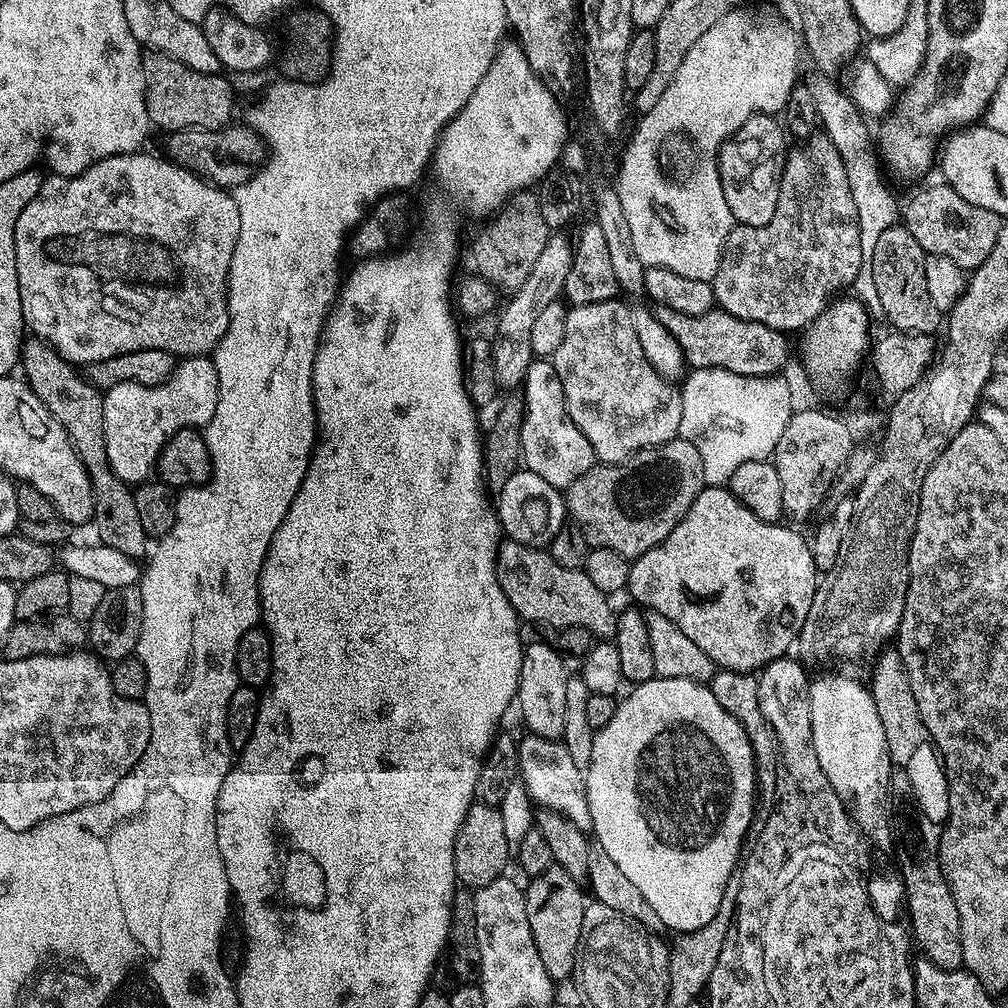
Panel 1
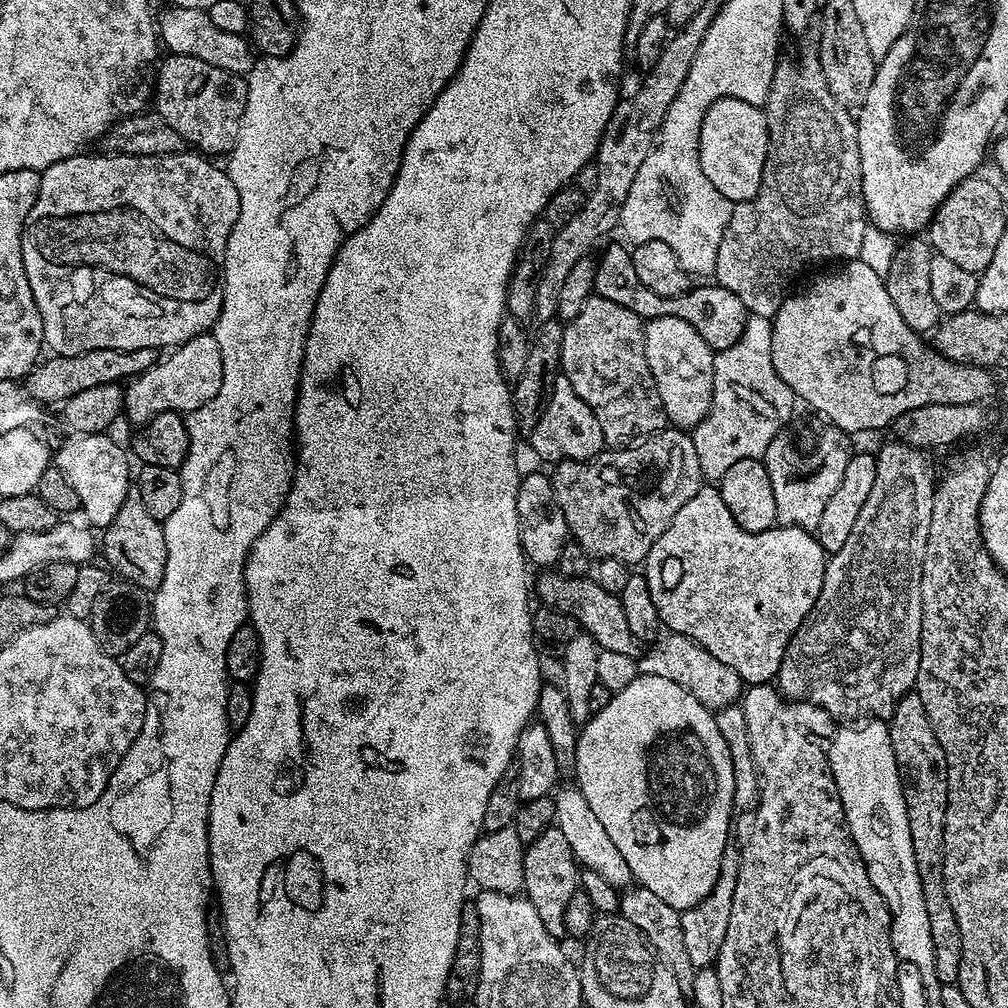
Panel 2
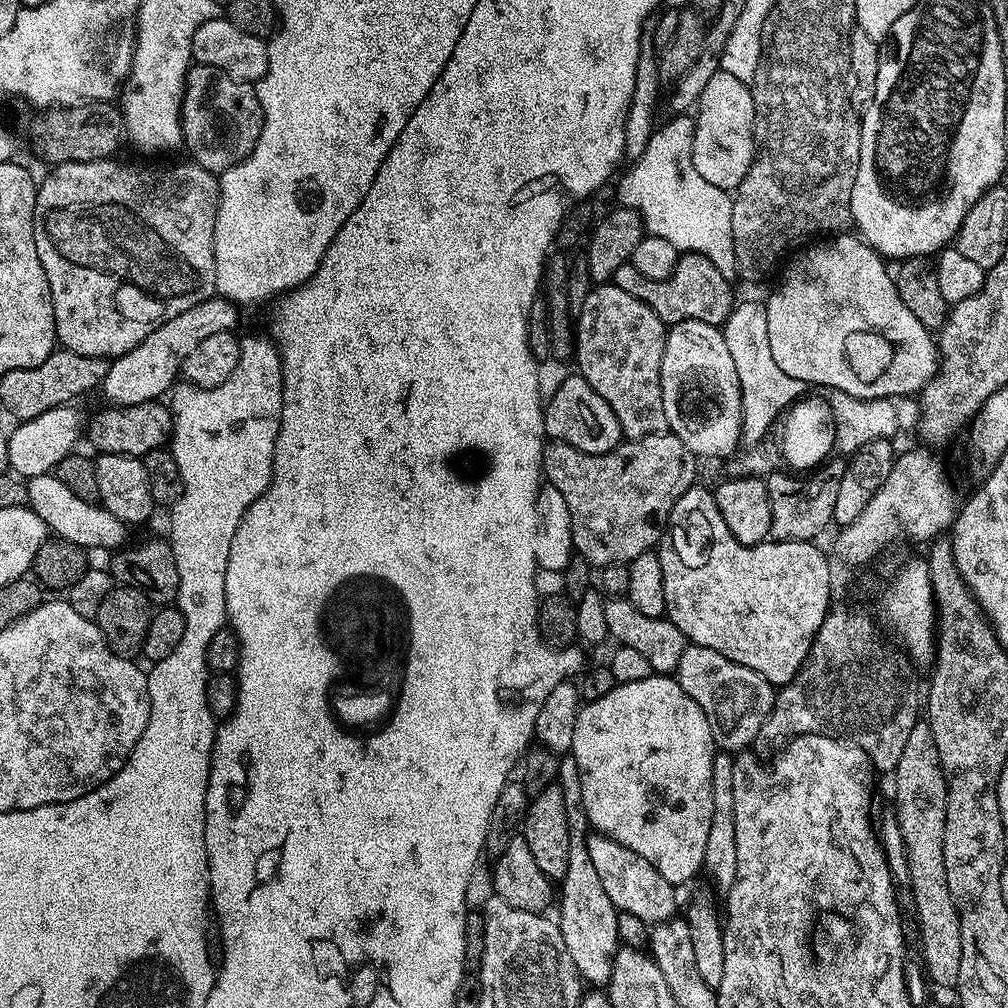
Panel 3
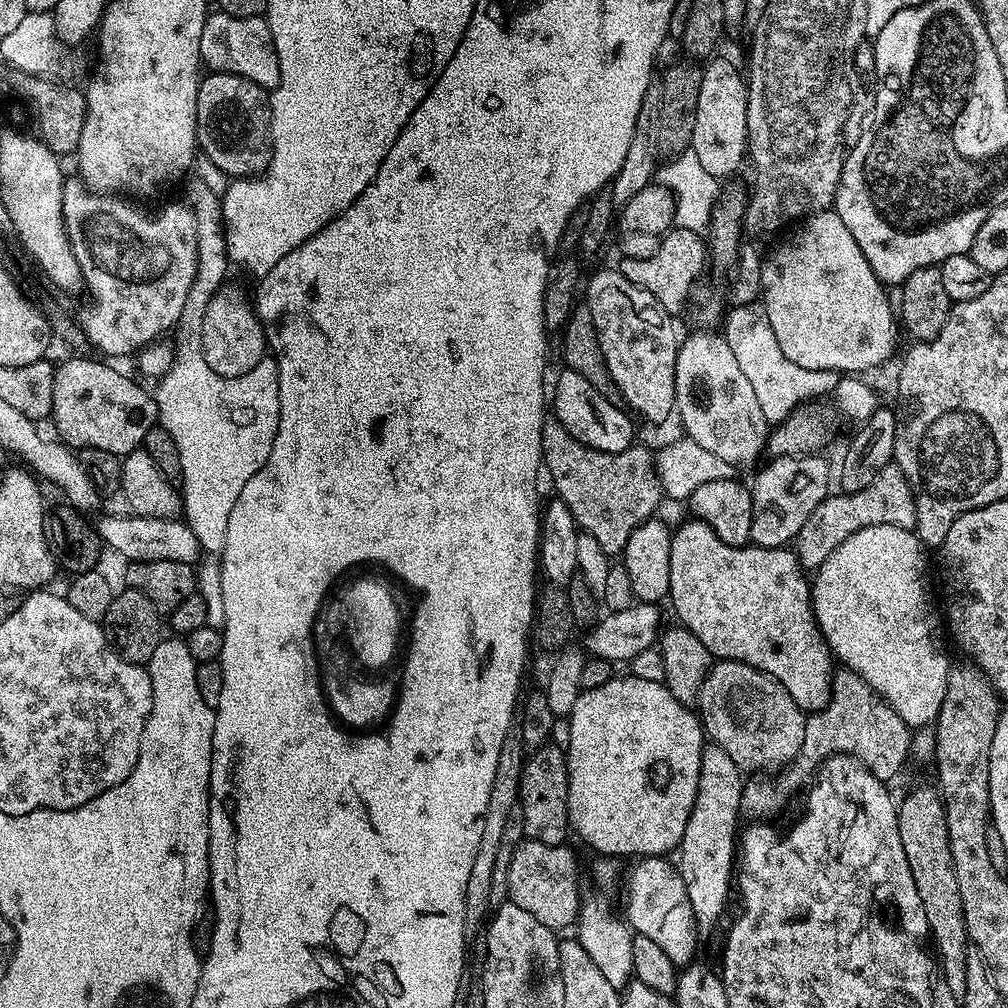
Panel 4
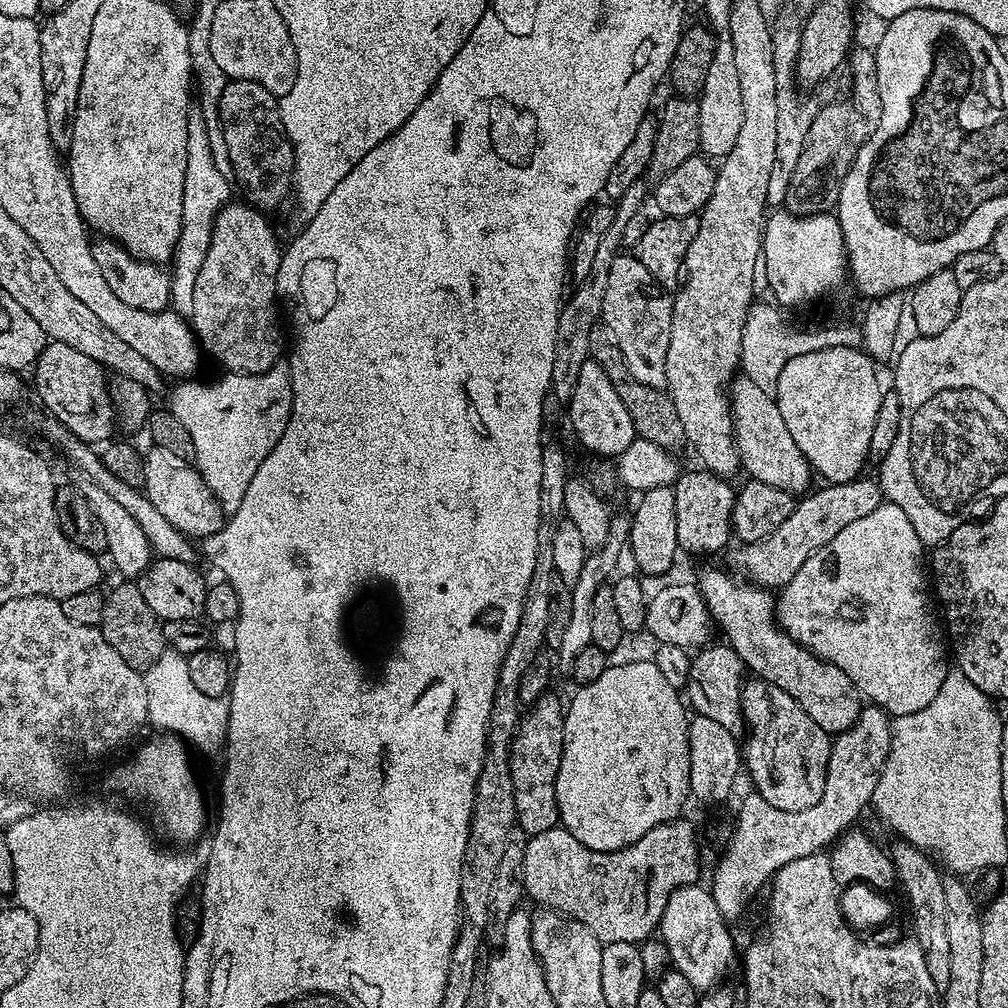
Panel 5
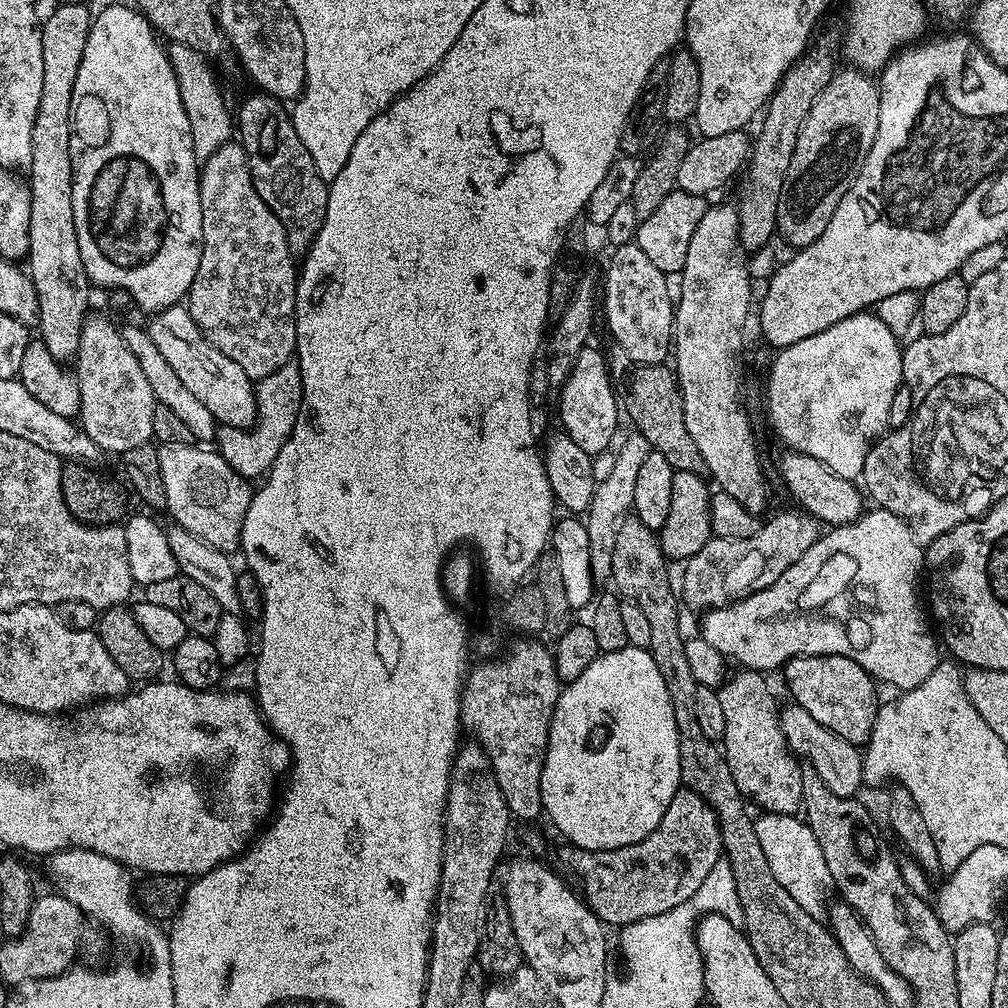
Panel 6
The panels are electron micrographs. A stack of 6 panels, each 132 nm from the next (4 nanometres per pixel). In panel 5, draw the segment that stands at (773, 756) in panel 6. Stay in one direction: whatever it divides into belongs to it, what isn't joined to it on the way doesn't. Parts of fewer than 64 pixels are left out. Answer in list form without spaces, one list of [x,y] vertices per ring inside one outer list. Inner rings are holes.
[[[724,642],[716,643],[709,643],[691,657],[686,700],[695,715],[712,718],[726,730],[736,734],[744,728],[744,715],[740,713],[740,695],[746,683],[746,669],[742,658],[738,658],[733,648],[729,648]]]

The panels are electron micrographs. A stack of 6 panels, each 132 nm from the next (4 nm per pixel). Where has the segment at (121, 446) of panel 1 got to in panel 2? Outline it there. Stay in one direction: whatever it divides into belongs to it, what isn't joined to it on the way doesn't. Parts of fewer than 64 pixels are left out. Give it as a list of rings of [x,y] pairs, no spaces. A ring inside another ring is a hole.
[[[205,334],[178,344],[165,358],[157,359],[156,365],[135,377],[127,385],[124,394],[123,415],[129,416],[136,426],[143,426],[163,412],[187,414],[198,410],[222,386],[222,350],[218,350],[215,335]]]

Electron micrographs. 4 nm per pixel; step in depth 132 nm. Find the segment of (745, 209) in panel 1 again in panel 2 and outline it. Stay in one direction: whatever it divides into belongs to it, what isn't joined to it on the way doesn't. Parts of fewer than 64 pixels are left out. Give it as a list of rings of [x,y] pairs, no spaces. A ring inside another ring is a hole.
[[[722,98],[711,104],[700,127],[700,165],[710,178],[710,186],[733,205],[754,198],[762,182],[762,170],[768,153],[768,127],[763,107],[738,98]]]

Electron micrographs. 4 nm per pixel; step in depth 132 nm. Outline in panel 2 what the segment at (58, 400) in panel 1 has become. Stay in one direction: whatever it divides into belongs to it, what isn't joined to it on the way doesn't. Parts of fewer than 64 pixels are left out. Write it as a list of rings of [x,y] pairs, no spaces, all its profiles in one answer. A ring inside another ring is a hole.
[[[129,494],[122,502],[122,510],[114,514],[110,526],[102,532],[102,556],[108,559],[107,567],[117,572],[121,581],[137,584],[145,590],[155,590],[166,574],[166,538],[164,526],[142,506],[139,496]]]

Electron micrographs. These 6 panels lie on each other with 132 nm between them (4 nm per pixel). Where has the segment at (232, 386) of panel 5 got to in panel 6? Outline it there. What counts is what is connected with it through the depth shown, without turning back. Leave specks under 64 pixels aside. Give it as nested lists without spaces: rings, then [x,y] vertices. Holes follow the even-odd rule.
[[[295,362],[284,364],[274,374],[262,378],[255,385],[258,423],[251,430],[233,430],[221,427],[218,432],[218,451],[239,476],[245,478],[263,477],[278,458],[282,446],[294,430],[294,422],[300,413],[302,394],[302,374]]]

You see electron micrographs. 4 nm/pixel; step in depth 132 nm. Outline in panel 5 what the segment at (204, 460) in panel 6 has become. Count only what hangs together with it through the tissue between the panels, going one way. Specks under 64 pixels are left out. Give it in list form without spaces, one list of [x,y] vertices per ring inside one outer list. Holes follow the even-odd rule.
[[[155,446],[149,449],[144,456],[142,491],[166,517],[166,522],[189,538],[203,538],[223,529],[226,513],[195,467],[189,461],[178,458],[178,454],[170,454],[170,450]]]

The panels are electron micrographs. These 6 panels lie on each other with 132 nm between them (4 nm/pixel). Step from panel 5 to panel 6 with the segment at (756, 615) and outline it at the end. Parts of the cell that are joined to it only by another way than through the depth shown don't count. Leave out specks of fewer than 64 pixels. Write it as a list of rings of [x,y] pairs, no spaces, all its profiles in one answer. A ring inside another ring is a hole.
[[[795,656],[784,665],[782,675],[791,699],[802,706],[814,722],[822,722],[826,730],[834,730],[834,734],[846,738],[846,742],[867,745],[881,701],[876,700],[877,681],[862,670],[862,666],[841,656]]]

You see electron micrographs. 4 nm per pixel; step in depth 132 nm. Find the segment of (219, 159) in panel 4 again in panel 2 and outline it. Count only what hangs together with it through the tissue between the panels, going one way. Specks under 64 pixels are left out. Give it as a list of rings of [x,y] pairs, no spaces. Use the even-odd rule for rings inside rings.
[[[171,54],[165,57],[165,60],[163,57],[159,61],[154,72],[154,111],[166,122],[170,122],[170,126],[174,126],[176,133],[184,139],[185,145],[191,146],[197,153],[217,158],[216,156],[223,157],[231,152],[238,138],[238,130],[246,106],[247,79],[243,75],[227,72],[218,66],[210,66],[198,58]]]

